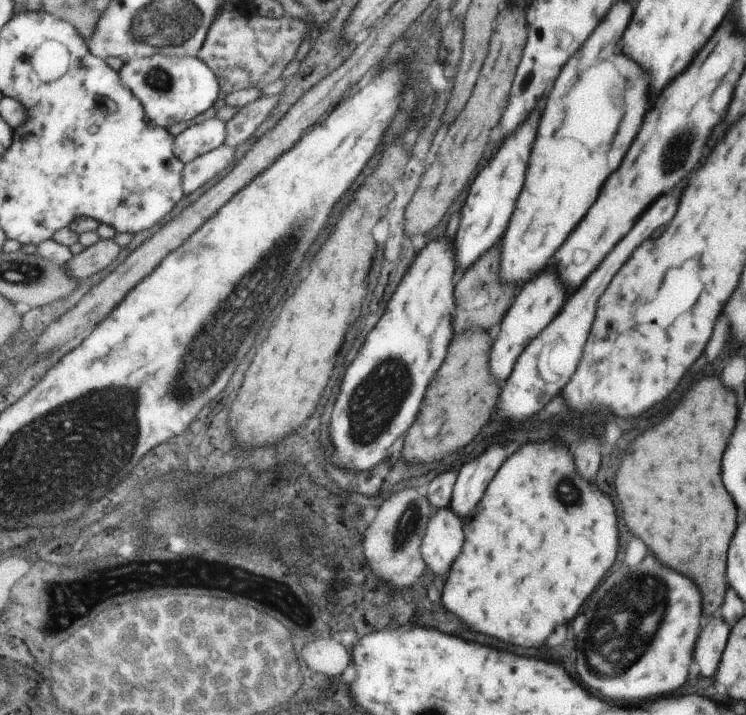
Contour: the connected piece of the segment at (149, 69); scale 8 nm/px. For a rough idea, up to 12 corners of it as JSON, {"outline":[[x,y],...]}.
{"outline":[[197,56],[138,57],[120,71],[160,127],[192,120],[221,87]]}

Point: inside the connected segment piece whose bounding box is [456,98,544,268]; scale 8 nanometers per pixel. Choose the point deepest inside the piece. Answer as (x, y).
(490, 204)

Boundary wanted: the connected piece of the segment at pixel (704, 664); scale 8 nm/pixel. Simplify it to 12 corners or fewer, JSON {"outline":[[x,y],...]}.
{"outline":[[714,616],[701,633],[695,661],[702,676],[714,676],[728,640],[728,623]]}

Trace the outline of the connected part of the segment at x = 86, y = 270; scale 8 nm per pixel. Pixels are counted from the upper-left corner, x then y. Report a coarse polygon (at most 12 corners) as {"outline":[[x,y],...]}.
{"outline":[[114,240],[77,254],[65,267],[73,279],[88,280],[118,260]]}

